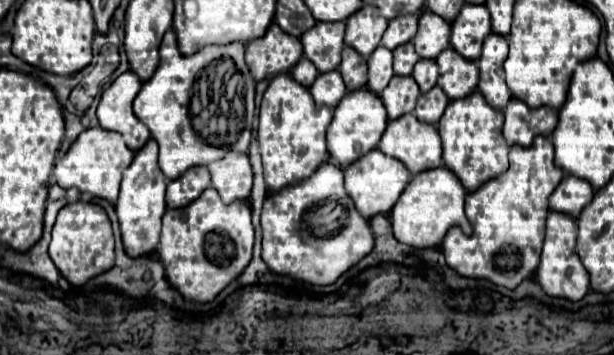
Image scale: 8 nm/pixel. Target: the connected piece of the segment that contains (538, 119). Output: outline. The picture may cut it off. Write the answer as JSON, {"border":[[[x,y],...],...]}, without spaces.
{"border":[[[512,98],[504,108],[504,138],[508,146],[530,146],[536,136],[550,136],[558,124],[558,114],[548,108],[528,108],[522,100]]]}

